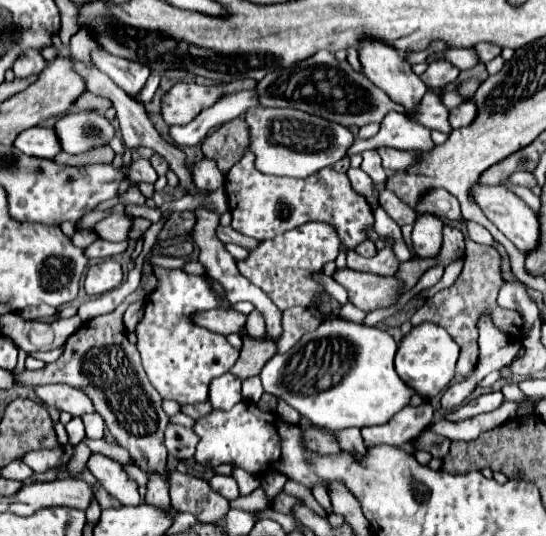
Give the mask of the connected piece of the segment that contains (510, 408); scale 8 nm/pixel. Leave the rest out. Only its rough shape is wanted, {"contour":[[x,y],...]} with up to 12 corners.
{"contour":[[516,402],[466,420],[430,426],[450,440],[472,440],[514,418]]}

